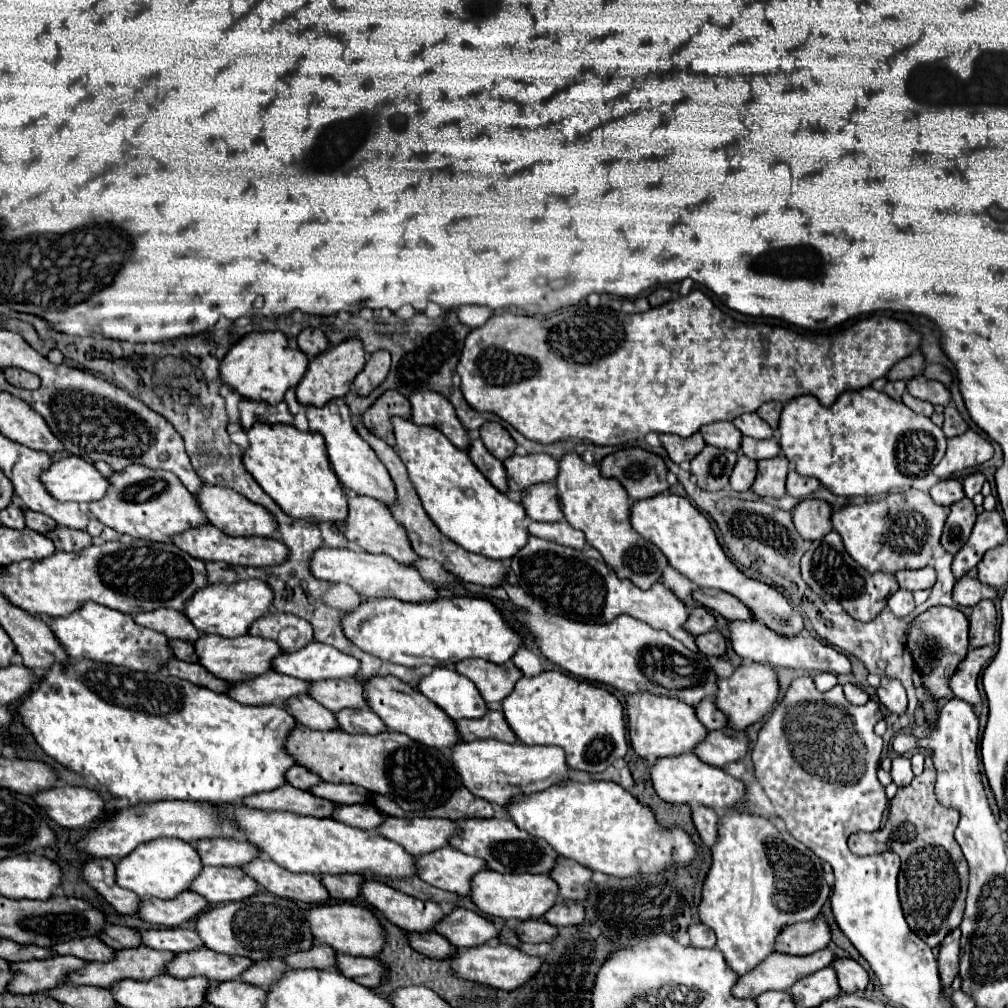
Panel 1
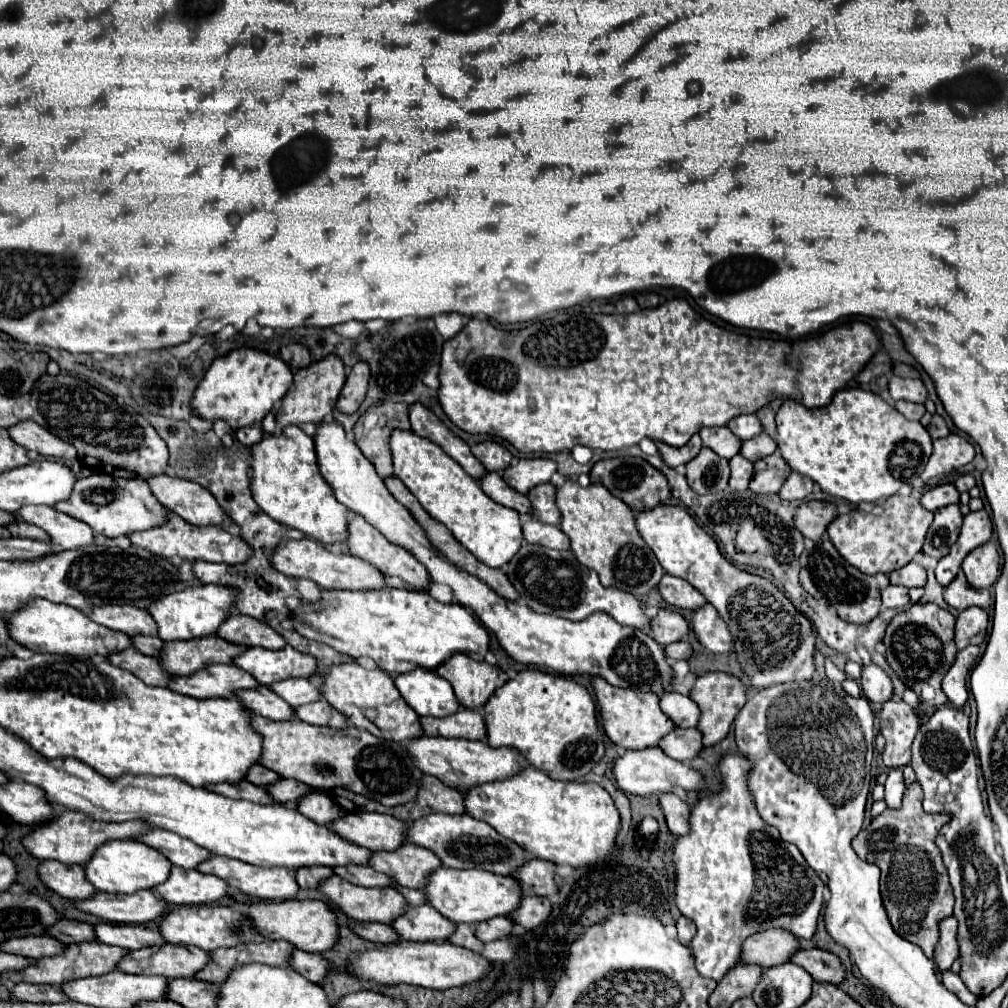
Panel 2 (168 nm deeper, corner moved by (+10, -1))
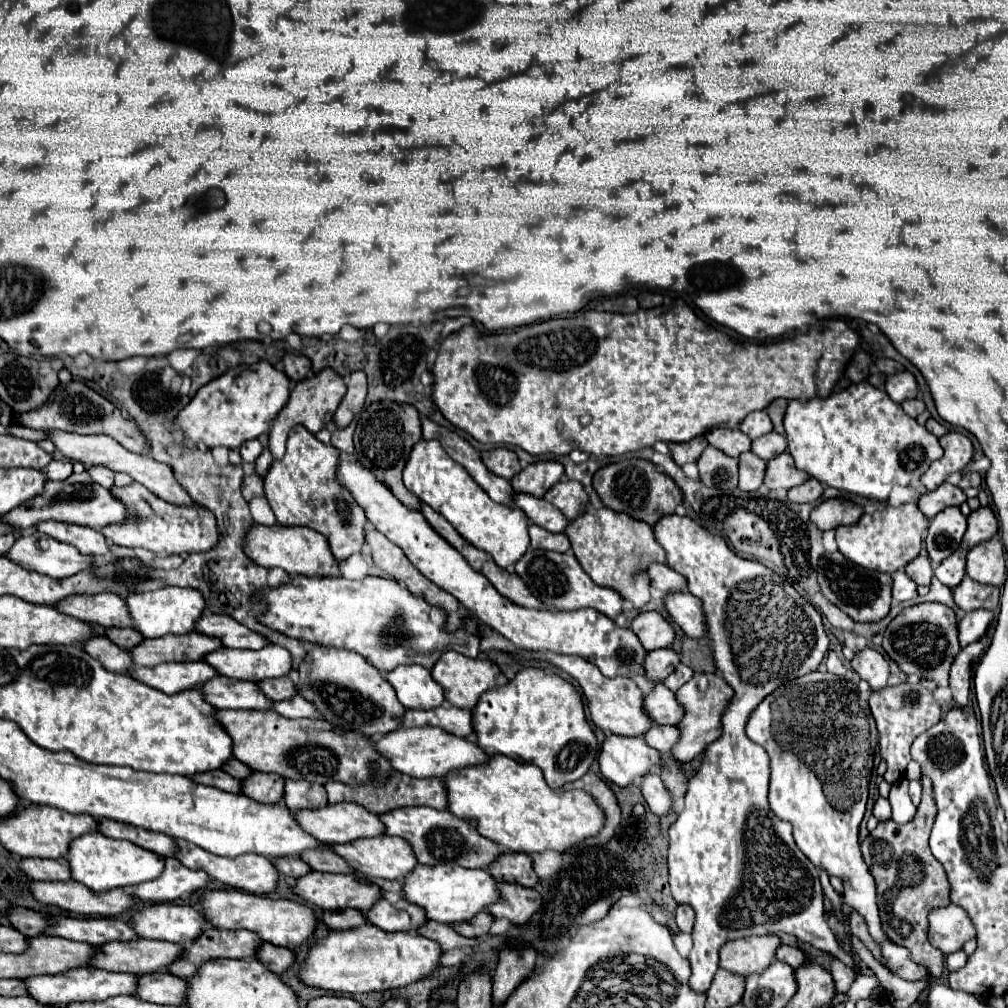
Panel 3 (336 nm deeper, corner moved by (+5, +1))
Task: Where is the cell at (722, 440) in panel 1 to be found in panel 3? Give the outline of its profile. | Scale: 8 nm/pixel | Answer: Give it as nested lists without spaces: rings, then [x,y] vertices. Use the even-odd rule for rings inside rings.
[[[717,427],[717,429],[711,429],[705,437],[707,437],[709,445],[727,453],[729,457],[739,457],[741,453],[751,449],[751,439],[745,433],[741,433],[739,429]]]

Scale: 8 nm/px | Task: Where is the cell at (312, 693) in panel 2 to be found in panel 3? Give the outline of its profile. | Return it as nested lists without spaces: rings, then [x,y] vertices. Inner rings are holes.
[[[279,677],[279,679],[265,679],[259,683],[261,691],[273,699],[273,701],[283,701],[283,699],[291,699],[297,695],[295,691],[295,683],[291,681],[291,677]]]

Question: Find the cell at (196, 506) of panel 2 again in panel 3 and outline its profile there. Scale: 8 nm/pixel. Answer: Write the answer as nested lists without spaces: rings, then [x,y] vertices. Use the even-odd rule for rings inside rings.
[[[45,431],[47,433],[47,439],[55,443],[55,449],[65,457],[65,459],[71,459],[71,461],[81,461],[83,465],[91,467],[91,465],[105,465],[113,471],[121,471],[121,473],[127,473],[131,475],[137,483],[145,485],[151,493],[155,493],[157,497],[165,499],[167,503],[175,503],[175,505],[191,505],[191,507],[201,507],[197,505],[191,495],[183,493],[181,487],[179,487],[179,481],[175,479],[171,467],[155,461],[153,457],[147,457],[147,455],[137,455],[137,453],[131,453],[127,451],[125,447],[121,447],[115,439],[111,439],[109,435],[75,435],[75,433],[67,433],[67,431]]]

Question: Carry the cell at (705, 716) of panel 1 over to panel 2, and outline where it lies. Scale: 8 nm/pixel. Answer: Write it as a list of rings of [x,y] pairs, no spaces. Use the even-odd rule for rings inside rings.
[[[666,691],[660,695],[660,709],[666,713],[676,727],[696,727],[700,709],[690,701],[688,695]]]

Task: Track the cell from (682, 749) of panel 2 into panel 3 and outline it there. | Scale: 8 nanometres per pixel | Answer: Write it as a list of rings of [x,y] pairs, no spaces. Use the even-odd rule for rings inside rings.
[[[653,725],[647,733],[645,733],[645,741],[649,747],[655,747],[661,753],[667,753],[675,747],[675,743],[679,741],[679,729],[673,725]]]

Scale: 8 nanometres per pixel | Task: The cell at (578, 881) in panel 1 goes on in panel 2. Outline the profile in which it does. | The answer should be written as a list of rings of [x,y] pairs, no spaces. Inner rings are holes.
[[[530,859],[526,861],[520,869],[512,873],[512,877],[520,883],[522,893],[534,893],[534,895],[554,895],[558,885],[556,885],[556,873],[554,873],[554,863],[542,861],[542,859]]]

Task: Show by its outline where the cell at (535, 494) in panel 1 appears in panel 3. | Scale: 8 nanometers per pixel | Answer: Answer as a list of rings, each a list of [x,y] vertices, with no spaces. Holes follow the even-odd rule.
[[[567,479],[555,483],[543,495],[543,499],[555,505],[567,517],[567,521],[573,521],[575,517],[579,517],[583,513],[585,503],[589,501],[587,493],[583,491],[583,485],[577,481],[567,481]]]

